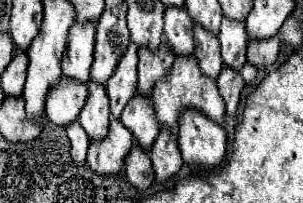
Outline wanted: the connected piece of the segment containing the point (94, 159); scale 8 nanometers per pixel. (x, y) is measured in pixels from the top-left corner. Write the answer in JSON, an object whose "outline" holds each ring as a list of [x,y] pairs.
{"outline":[[[110,115],[110,125],[108,125],[108,139],[100,139],[100,143],[90,143],[88,147],[88,165],[96,173],[106,173],[106,175],[118,175],[124,165],[124,157],[128,155],[130,147],[134,145],[132,133],[122,127],[120,119],[112,119]]]}

